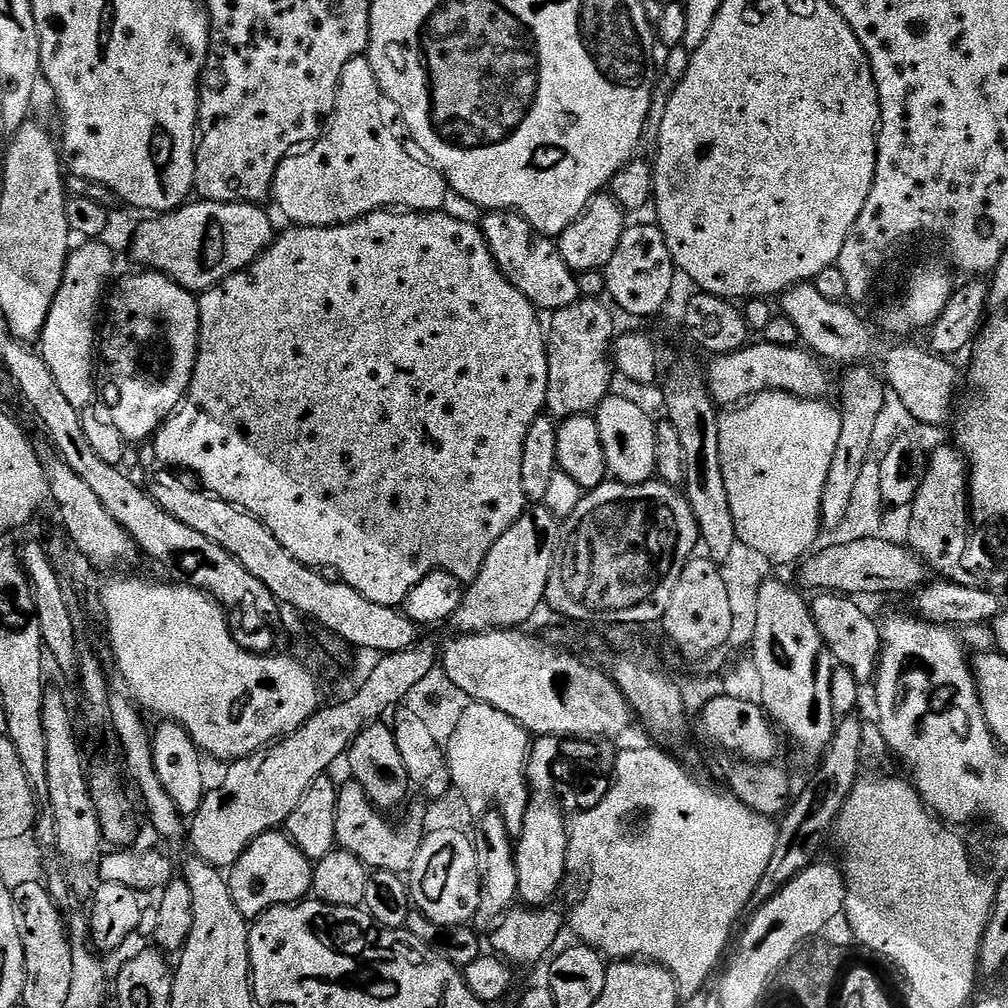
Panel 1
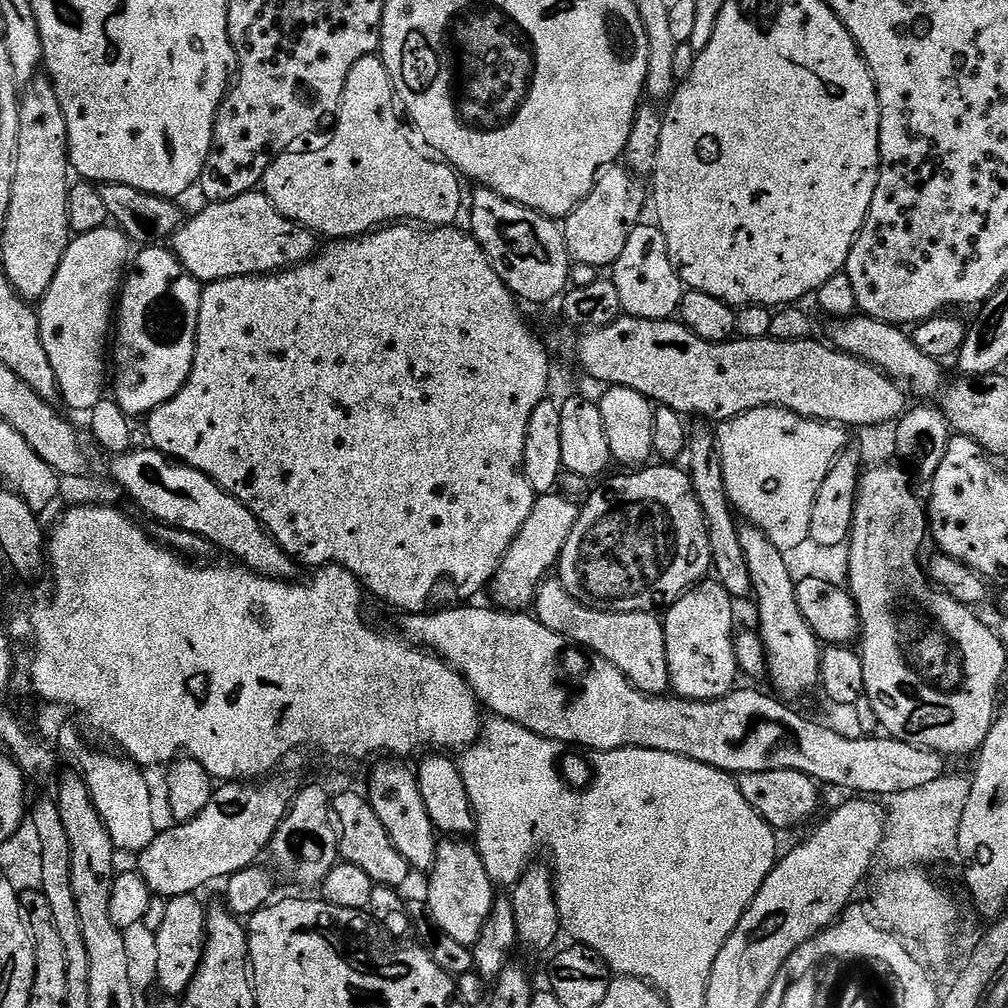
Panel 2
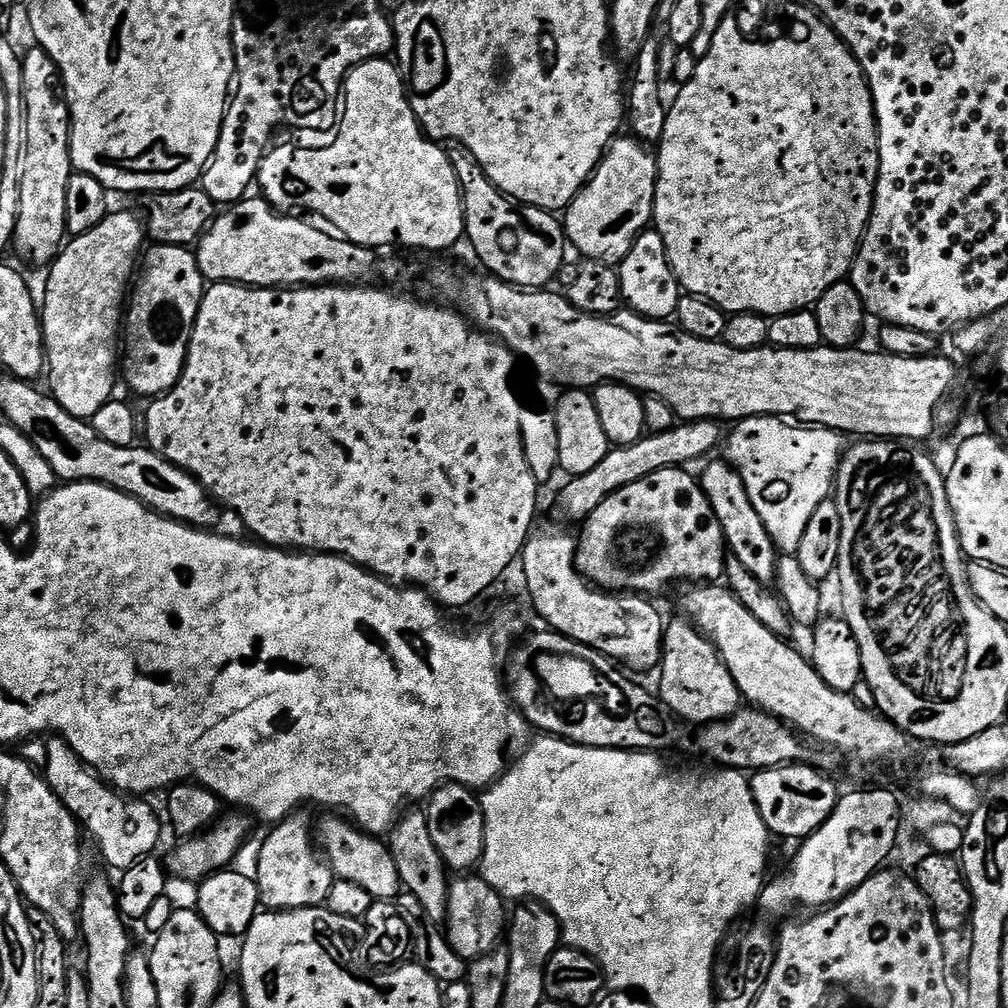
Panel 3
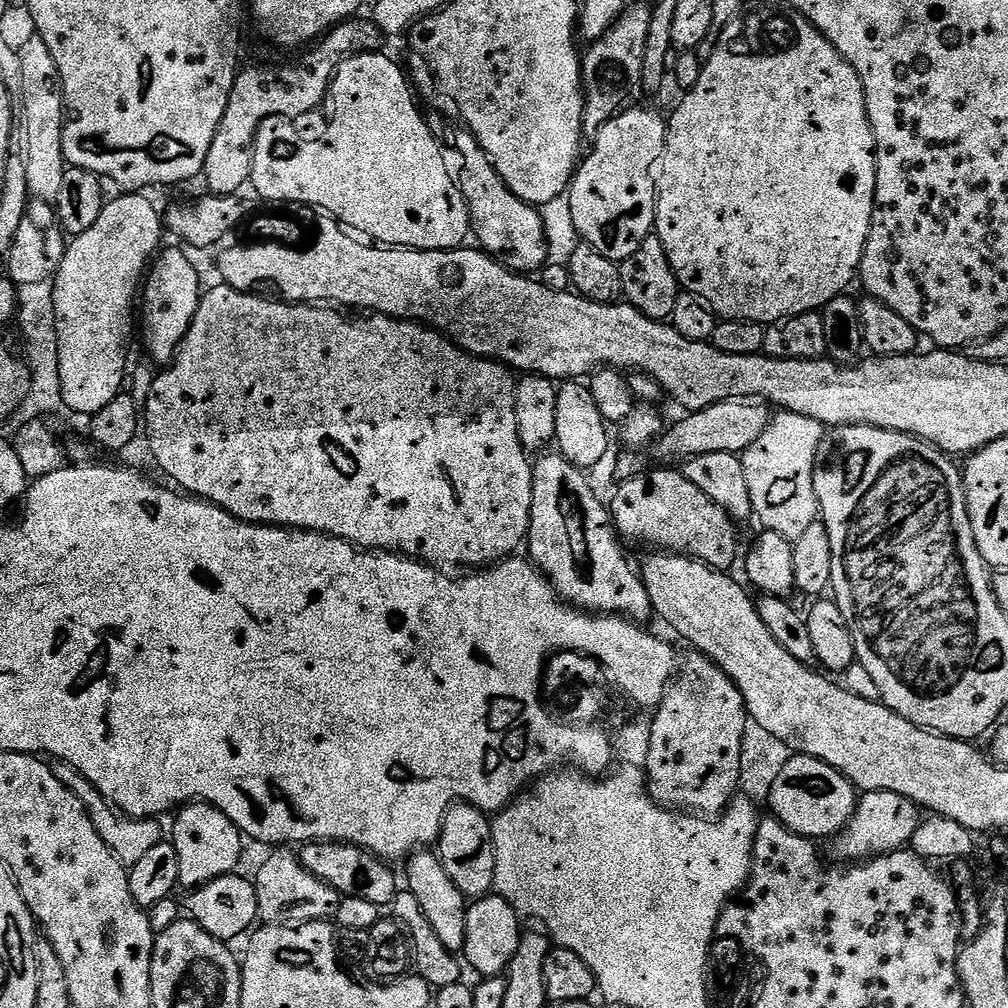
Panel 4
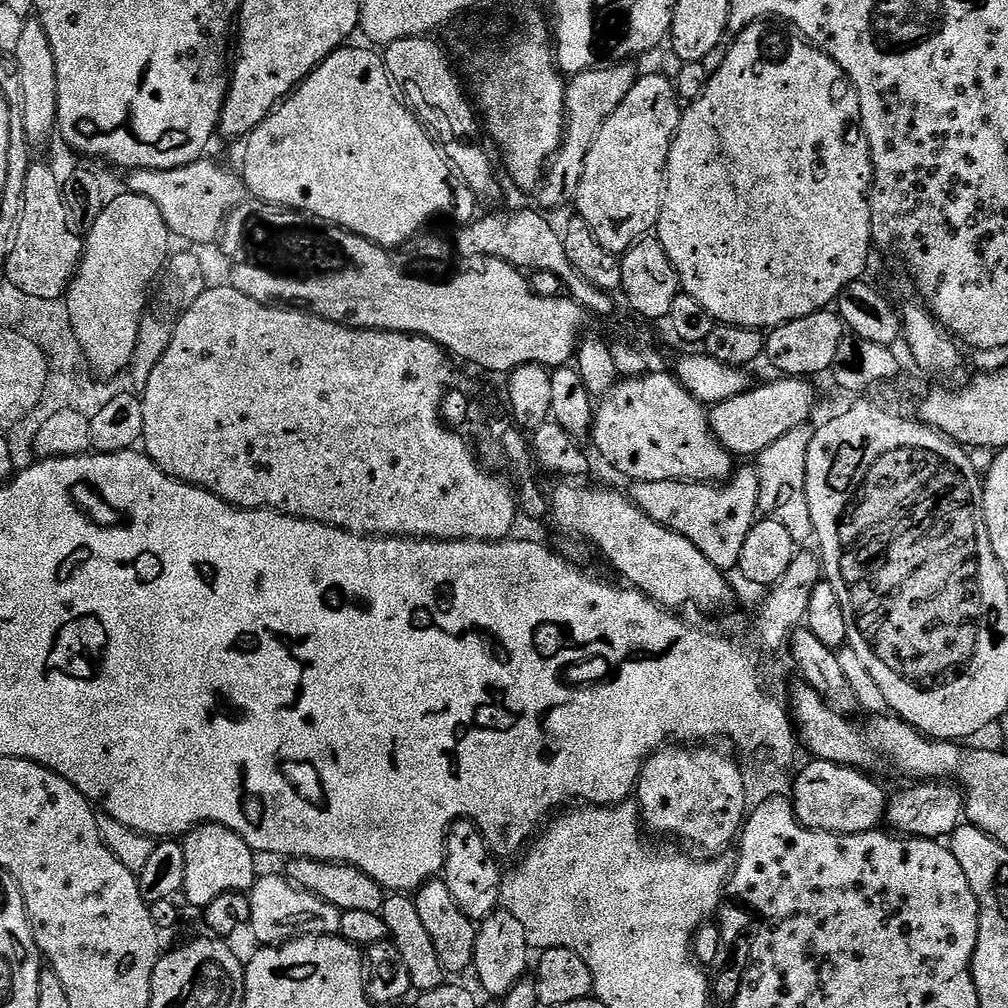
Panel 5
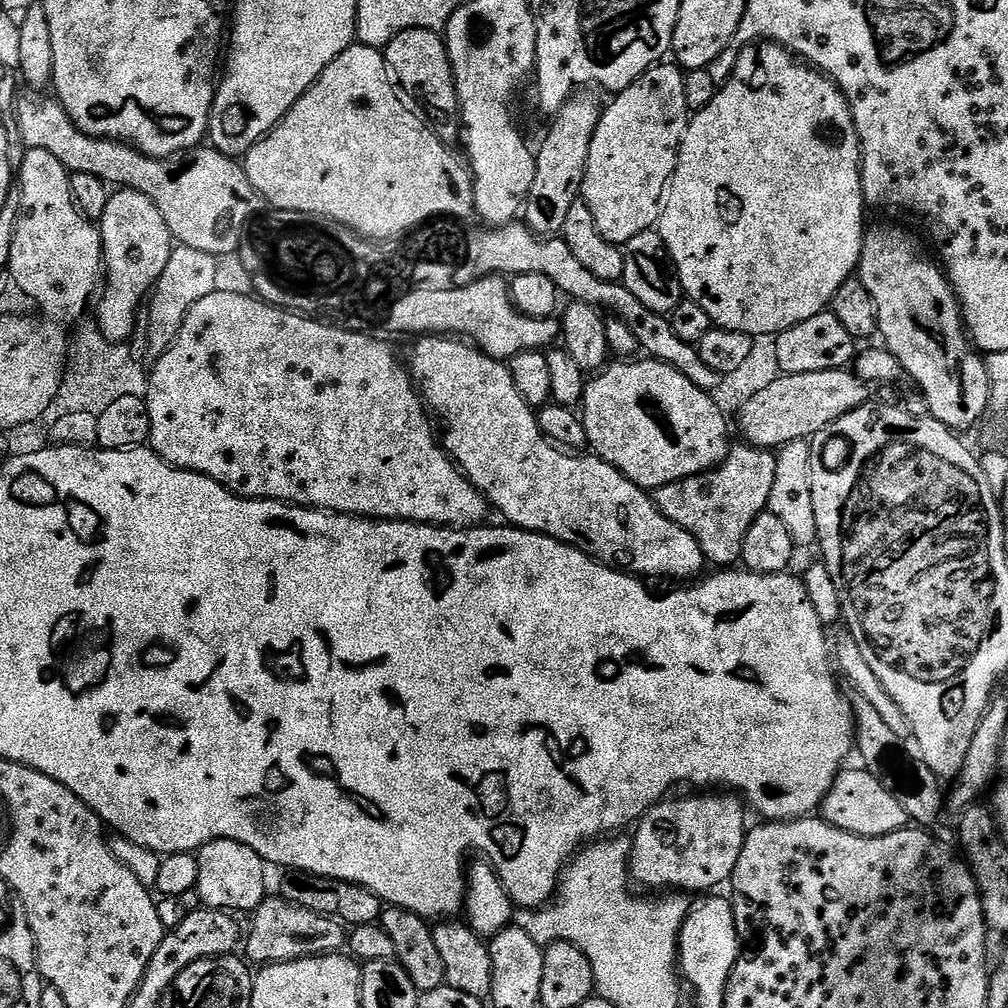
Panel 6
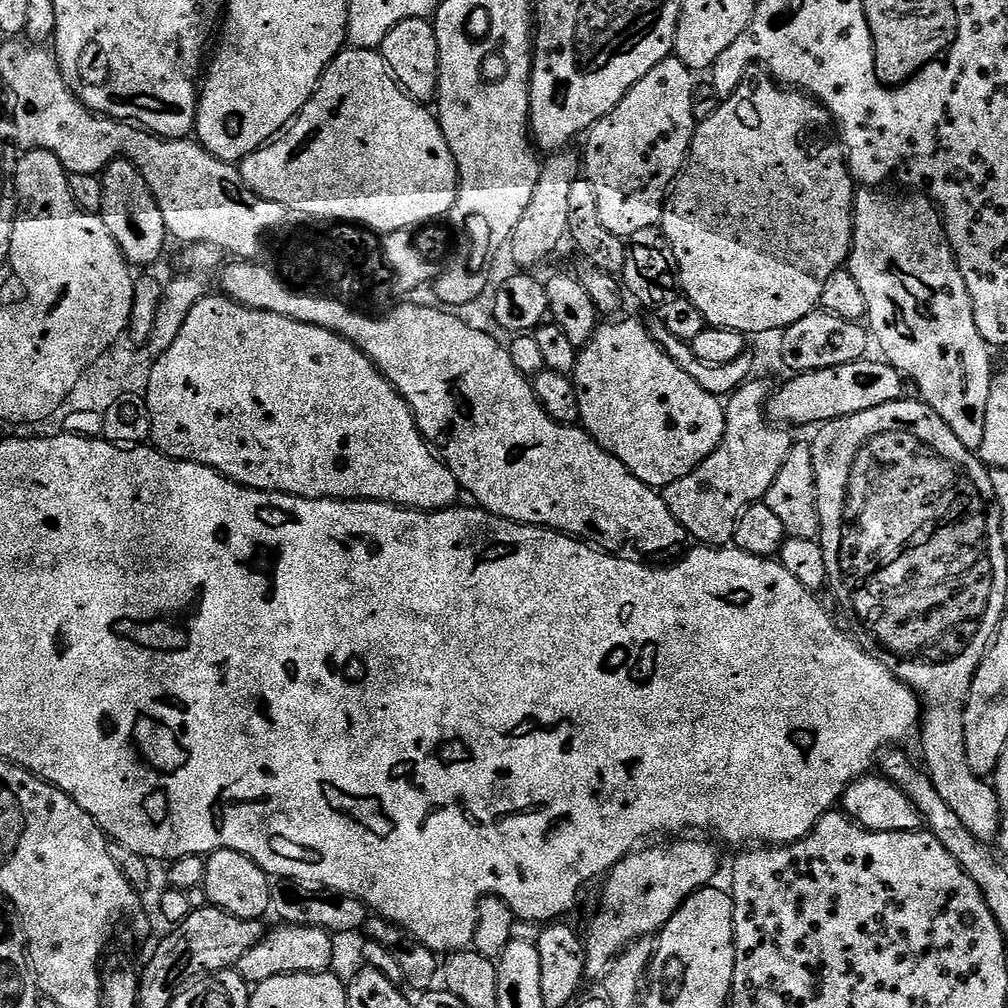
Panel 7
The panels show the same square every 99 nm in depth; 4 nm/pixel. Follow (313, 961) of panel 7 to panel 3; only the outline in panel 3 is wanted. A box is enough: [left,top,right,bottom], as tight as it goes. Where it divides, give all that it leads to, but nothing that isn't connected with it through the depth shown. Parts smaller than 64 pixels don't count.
[254,814,334,912]

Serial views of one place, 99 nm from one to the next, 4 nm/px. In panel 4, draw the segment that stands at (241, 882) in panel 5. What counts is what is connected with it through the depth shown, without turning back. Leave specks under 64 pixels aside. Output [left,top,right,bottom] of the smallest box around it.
[170,802,245,890]

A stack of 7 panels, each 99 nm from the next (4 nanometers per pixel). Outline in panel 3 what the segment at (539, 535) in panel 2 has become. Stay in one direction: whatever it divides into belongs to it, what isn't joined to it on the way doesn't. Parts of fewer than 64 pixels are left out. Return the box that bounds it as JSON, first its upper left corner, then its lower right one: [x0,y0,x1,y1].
[560,420,721,522]

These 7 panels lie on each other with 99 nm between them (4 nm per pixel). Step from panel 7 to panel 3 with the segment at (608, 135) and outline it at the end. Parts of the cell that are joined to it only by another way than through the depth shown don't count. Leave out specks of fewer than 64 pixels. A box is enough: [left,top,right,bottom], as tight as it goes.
[562,139,656,266]

